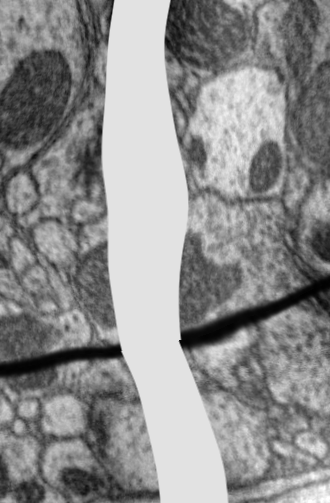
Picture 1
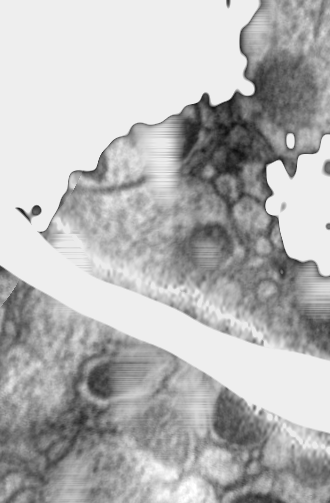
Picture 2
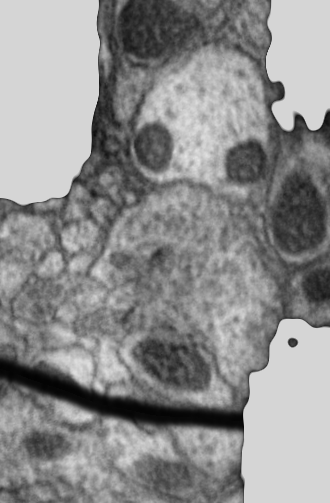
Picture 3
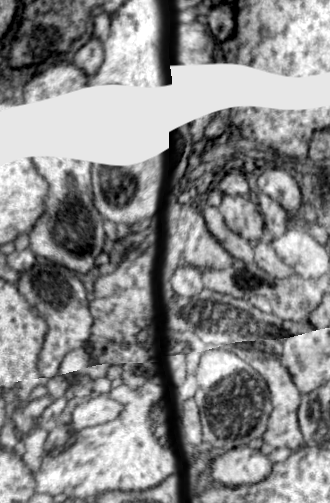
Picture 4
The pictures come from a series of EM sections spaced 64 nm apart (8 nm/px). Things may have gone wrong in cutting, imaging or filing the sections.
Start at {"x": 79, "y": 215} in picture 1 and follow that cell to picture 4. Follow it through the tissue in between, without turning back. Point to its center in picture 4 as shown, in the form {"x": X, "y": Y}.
{"x": 235, "y": 179}

